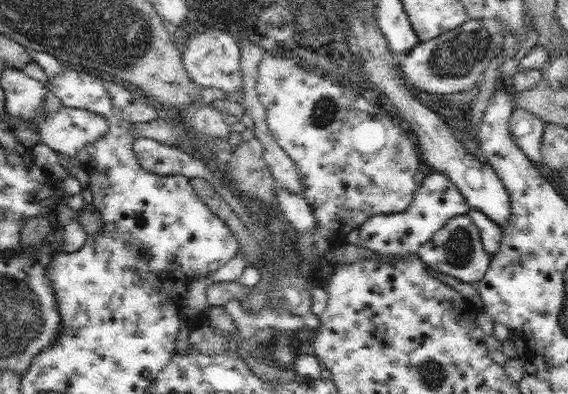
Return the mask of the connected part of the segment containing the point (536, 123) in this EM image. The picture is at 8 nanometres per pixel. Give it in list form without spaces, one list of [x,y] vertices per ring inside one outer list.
[[[515,106],[509,119],[509,130],[517,146],[533,162],[542,166],[541,143],[546,124],[543,119],[538,119],[535,114]]]

